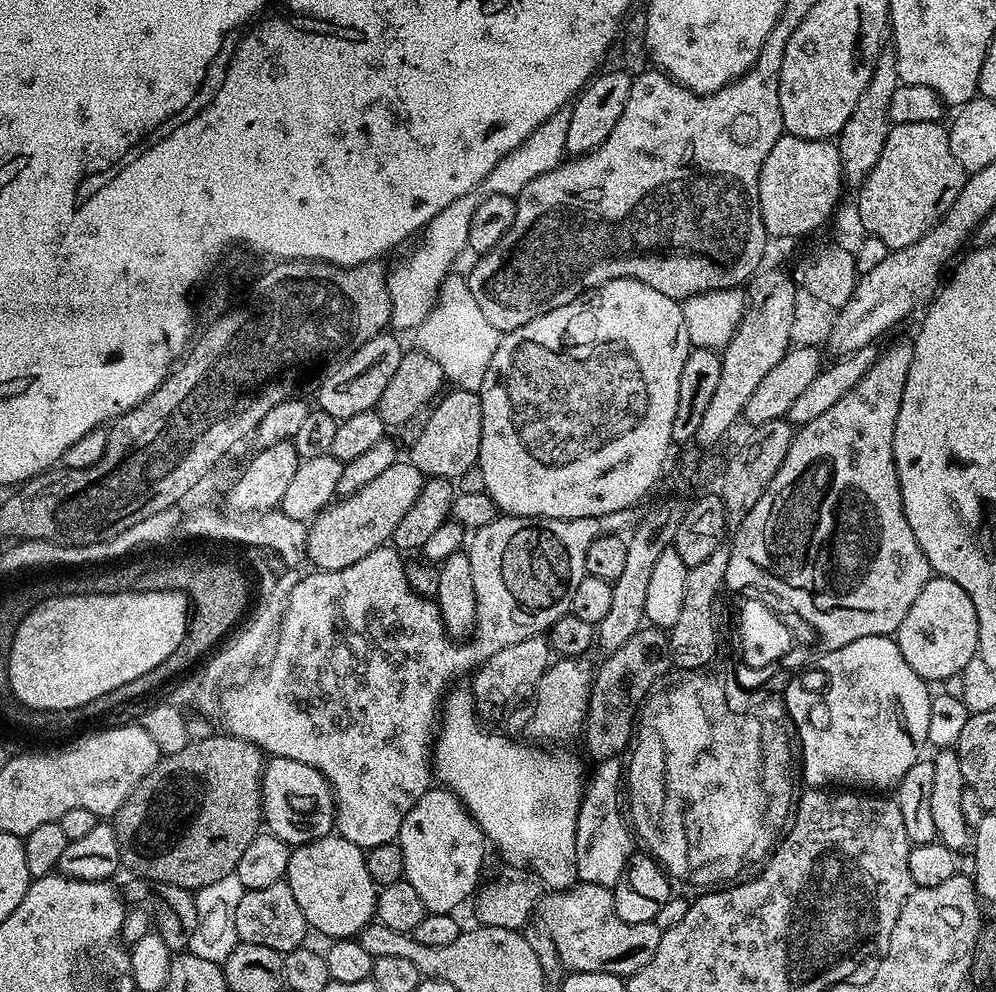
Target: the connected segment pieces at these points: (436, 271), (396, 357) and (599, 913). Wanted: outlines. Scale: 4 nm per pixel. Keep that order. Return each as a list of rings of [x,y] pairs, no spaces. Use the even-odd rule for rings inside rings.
[[[568,110],[555,112],[536,130],[534,130],[517,148],[510,150],[482,178],[482,182],[474,190],[462,194],[462,198],[454,198],[446,210],[442,210],[424,229],[419,237],[420,245],[409,254],[396,269],[388,272],[388,293],[392,307],[391,327],[414,330],[426,318],[432,307],[436,305],[436,296],[440,292],[444,280],[453,271],[452,263],[460,256],[460,251],[468,248],[468,231],[470,230],[470,214],[478,210],[478,202],[490,194],[506,194],[519,196],[534,178],[554,170],[565,159],[566,132],[569,129],[571,114]]]
[[[381,334],[370,338],[350,358],[346,358],[329,376],[325,376],[318,385],[320,400],[318,407],[330,414],[337,422],[346,418],[354,418],[354,414],[371,412],[382,398],[382,390],[386,390],[394,370],[398,370],[398,362],[402,362],[405,349],[389,334]]]
[[[577,882],[570,888],[549,891],[540,897],[538,918],[548,927],[556,956],[568,972],[608,972],[612,976],[632,976],[658,950],[661,928],[656,923],[622,922],[614,910],[612,888]]]

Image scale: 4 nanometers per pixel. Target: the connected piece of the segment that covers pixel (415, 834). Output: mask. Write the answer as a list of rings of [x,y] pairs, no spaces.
[[[432,786],[406,814],[406,822],[402,822],[402,830],[398,837],[398,843],[402,850],[402,862],[404,863],[404,879],[414,886],[418,898],[422,898],[425,909],[429,913],[447,912],[455,913],[456,907],[477,891],[481,883],[480,871],[484,868],[484,848],[486,841],[484,832],[476,824],[476,820],[469,815],[467,808],[449,788]]]

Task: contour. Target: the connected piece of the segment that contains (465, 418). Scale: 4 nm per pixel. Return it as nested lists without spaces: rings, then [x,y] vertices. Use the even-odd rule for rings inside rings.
[[[461,388],[452,390],[452,393],[441,395],[435,401],[433,414],[427,420],[418,442],[410,447],[410,463],[418,466],[418,470],[425,478],[443,476],[445,478],[458,478],[466,474],[466,470],[477,467],[480,458],[480,443],[482,442],[482,402],[479,395],[467,392]]]

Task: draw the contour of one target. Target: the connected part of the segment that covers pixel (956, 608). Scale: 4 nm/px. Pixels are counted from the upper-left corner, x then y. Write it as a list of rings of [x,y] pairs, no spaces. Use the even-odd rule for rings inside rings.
[[[933,575],[926,582],[922,594],[914,598],[914,606],[906,610],[902,626],[895,632],[894,639],[902,650],[902,658],[923,680],[943,682],[951,676],[959,676],[971,660],[978,656],[980,639],[978,638],[978,618],[970,594],[950,582],[945,576]]]

